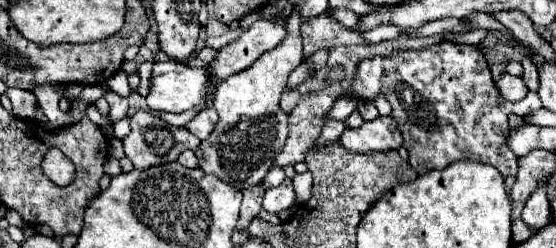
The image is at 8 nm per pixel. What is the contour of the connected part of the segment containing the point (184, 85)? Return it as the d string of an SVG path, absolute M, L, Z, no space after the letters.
M174 60L156 62L152 68L152 86L146 104L154 112L174 112L194 108L210 92L206 68L190 68Z

